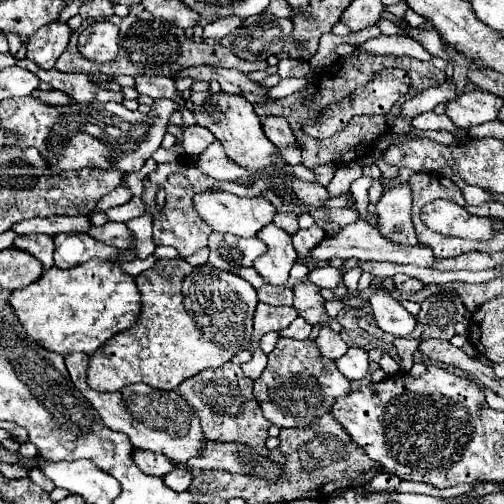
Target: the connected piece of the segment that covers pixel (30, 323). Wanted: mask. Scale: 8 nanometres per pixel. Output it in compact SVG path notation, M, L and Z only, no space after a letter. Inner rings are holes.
M91 259L71 269L47 269L39 281L11 295L11 307L27 335L47 351L61 355L81 351L91 355L109 337L137 323L141 313L141 293L135 277L127 275L119 263Z

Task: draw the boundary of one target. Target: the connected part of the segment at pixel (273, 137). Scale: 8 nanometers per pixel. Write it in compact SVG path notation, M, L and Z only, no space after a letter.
M263 115L261 117L261 127L263 127L263 133L267 135L267 139L271 143L275 143L277 147L281 147L281 145L297 145L287 119L283 119L279 115Z

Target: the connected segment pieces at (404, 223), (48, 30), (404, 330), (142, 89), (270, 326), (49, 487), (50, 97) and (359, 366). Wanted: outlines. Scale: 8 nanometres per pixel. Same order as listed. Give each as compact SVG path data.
M407 183L383 191L377 203L377 229L397 245L413 247L417 243L411 225L411 191Z
M67 23L43 25L43 29L39 29L35 35L29 37L27 57L43 69L53 69L63 49L67 49L69 37L71 29L67 27Z
M383 287L371 289L369 305L373 309L379 329L395 337L409 337L409 333L415 329L415 317L409 315L407 309L395 297L391 297L387 289Z
M135 75L135 89L143 95L149 97L167 97L167 99L175 99L181 109L183 109L183 99L181 95L175 91L175 83L171 77L153 77L153 75Z
M257 303L255 317L253 317L255 329L253 329L253 337L251 339L257 343L265 333L285 329L295 317L297 317L295 307L275 307L275 305Z
M37 467L29 471L29 479L31 479L35 485L39 485L41 489L45 489L47 493L51 493L51 491L55 489L53 481L51 481L51 479L49 479L49 477L47 477L47 475L41 471L41 469L37 469Z
M35 89L35 91L33 91L33 97L39 97L43 103L53 105L53 107L65 107L65 105L75 103L65 91L57 91L57 89L49 89L49 91Z
M349 349L343 357L335 361L335 365L349 381L359 381L369 371L369 357L363 349Z

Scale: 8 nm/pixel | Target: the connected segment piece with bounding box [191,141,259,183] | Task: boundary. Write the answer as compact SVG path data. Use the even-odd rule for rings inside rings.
M219 141L209 145L201 155L193 155L191 163L203 175L207 175L215 181L247 181L247 183L253 183L259 178L259 174L250 173L247 169L239 167L235 161L231 161L225 155Z

